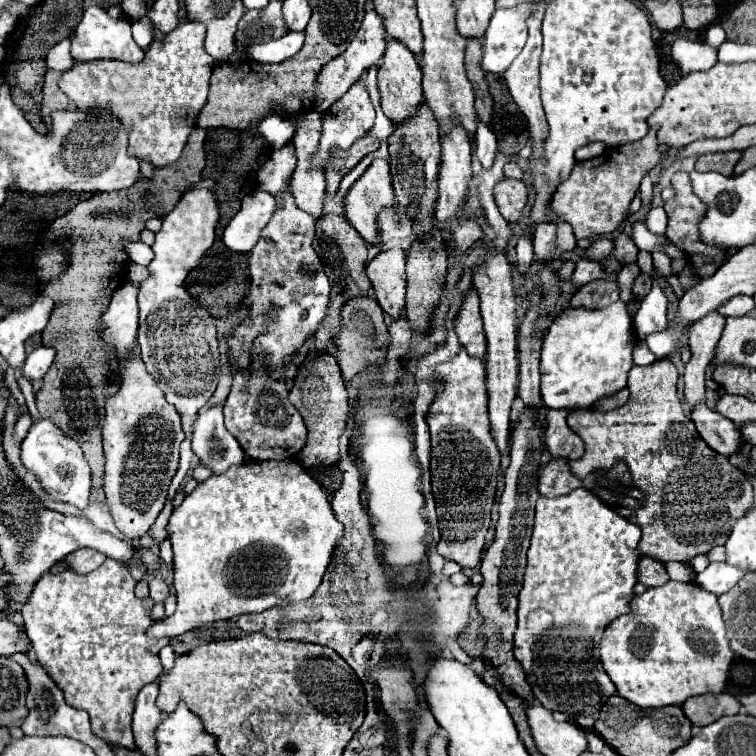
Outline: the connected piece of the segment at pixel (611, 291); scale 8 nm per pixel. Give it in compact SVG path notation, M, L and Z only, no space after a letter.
M597 279L587 283L574 293L570 304L573 307L587 307L587 309L599 309L615 303L619 299L619 287L613 281Z

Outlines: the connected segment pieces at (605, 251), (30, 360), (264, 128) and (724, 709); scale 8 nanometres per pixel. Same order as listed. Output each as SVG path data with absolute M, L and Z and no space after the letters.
M597 239L593 241L587 251L585 251L585 259L593 259L593 261L601 261L605 259L609 253L613 251L613 241L611 239Z
M39 347L39 349L35 349L33 353L27 355L25 365L21 367L21 375L25 379L29 379L31 383L39 385L41 379L43 379L43 375L47 373L47 369L53 363L53 357L55 357L55 349L51 349L51 347Z
M269 115L257 125L257 133L269 143L269 147L273 151L287 145L287 141L293 139L293 131L295 129L293 129L291 121L283 115Z
M729 693L691 697L681 705L687 719L697 727L709 725L723 715L735 715L739 711L739 707L741 707L741 703Z

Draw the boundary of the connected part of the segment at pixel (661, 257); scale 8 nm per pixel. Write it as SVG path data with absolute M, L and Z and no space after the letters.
M653 251L653 267L663 281L667 281L671 275L675 275L671 259L663 251Z

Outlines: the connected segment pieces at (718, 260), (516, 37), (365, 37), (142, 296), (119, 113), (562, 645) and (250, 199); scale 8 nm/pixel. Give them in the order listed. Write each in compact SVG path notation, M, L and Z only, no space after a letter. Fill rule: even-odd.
M675 173L673 179L671 179L671 185L675 187L677 197L671 199L671 201L667 201L667 205L665 205L665 211L667 211L667 217L669 217L669 225L667 225L667 233L665 233L665 235L669 237L671 243L675 243L677 247L681 247L681 249L687 253L689 261L693 261L693 263L699 265L699 273L701 273L703 277L709 277L709 275L713 275L713 271L723 263L723 253L725 253L725 251L719 249L719 247L713 249L713 247L705 245L705 243L699 239L697 223L699 223L699 219L701 219L703 213L705 213L705 203L701 203L701 199L693 195L689 175L687 175L687 173ZM701 259L705 259L705 263L701 263Z
M519 5L511 9L497 9L483 35L481 69L485 73L501 75L511 61L521 53L527 41L525 19L531 13L531 5Z
M367 11L365 19L361 23L361 31L357 31L355 39L349 43L349 47L345 49L343 55L337 55L335 59L331 59L331 63L323 65L323 71L319 71L317 79L315 79L315 99L311 99L313 109L317 111L327 111L327 107L331 107L339 97L343 97L347 93L347 89L351 85L355 85L361 75L373 67L375 63L379 63L379 59L385 53L385 27L383 27L383 19L375 13L375 11Z
M193 189L193 191L185 193L181 197L181 201L175 205L175 209L171 213L167 213L167 217L163 217L163 227L159 233L155 233L155 241L151 245L151 249L155 253L155 257L149 263L151 277L139 285L139 337L137 337L137 343L141 349L143 363L147 365L147 371L151 371L155 381L159 381L163 385L163 393L165 393L167 401L171 405L175 405L175 409L181 415L185 413L191 417L195 417L197 411L203 407L203 403L207 403L211 399L211 395L217 387L217 381L219 381L219 367L221 367L213 317L207 315L207 309L203 305L199 305L183 287L187 273L199 263L205 249L209 249L209 245L211 245L209 239L213 237L213 241L215 241L215 229L209 227L211 219L219 221L219 211L217 211L213 193L209 189Z
M181 21L165 39L155 39L141 63L125 63L115 59L83 61L59 79L59 87L81 111L107 111L119 119L129 131L129 155L139 161L149 161L153 167L163 167L179 159L197 115L207 103L209 79L215 59L203 47L205 25Z
M579 487L561 497L541 495L535 509L535 529L531 537L531 547L527 551L527 569L523 587L519 591L519 609L517 609L517 631L515 631L515 659L521 663L527 683L531 685L533 697L549 711L561 711L569 717L593 715L601 709L603 703L615 693L615 685L603 669L587 669L589 655L593 647L599 645L603 629L629 611L629 601L635 595L633 587L637 583L637 543L641 539L641 529L617 515L591 491ZM533 609L547 609L553 613L553 629L547 629L543 635L529 635L525 627L527 613Z
M265 191L247 195L241 203L239 213L227 223L223 231L223 243L237 253L249 253L259 239L261 229L271 219L275 209L275 197Z

